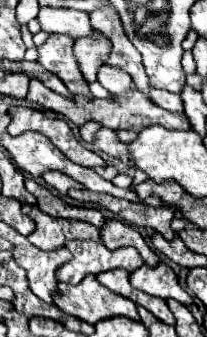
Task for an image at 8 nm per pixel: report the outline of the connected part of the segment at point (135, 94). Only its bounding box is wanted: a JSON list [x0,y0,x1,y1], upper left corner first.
[25,79,191,131]

